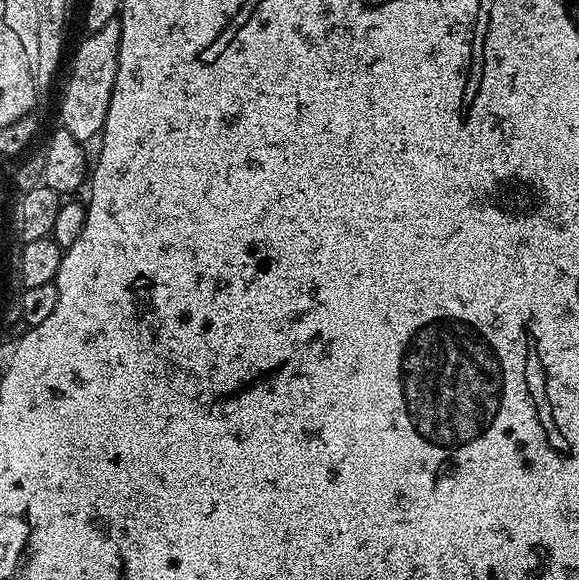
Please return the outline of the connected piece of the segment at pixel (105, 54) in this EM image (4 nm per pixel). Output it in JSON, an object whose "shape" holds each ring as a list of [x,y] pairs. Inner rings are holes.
{"shape":[[[118,18],[111,19],[86,37],[88,39],[80,41],[71,59],[71,76],[63,87],[63,100],[59,103],[62,130],[73,133],[73,137],[84,145],[102,132],[109,113],[109,97],[113,97],[113,81],[117,81],[117,53],[121,45]]]}

